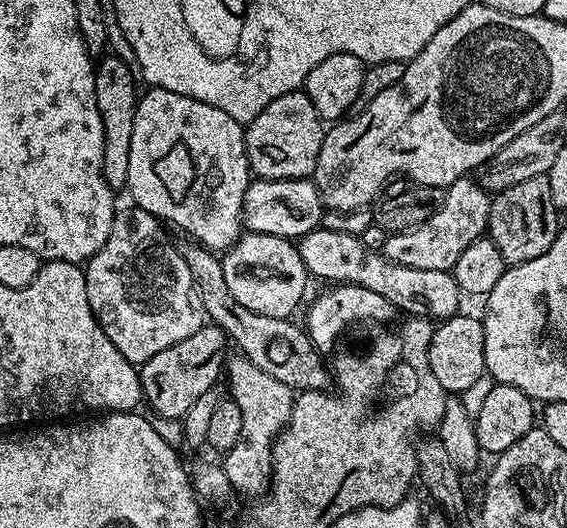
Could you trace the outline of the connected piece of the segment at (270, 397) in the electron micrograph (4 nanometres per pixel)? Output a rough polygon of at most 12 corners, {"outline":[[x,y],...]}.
{"outline":[[243,355],[229,356],[239,440],[225,452],[237,494],[269,490],[274,440],[296,392]]}

